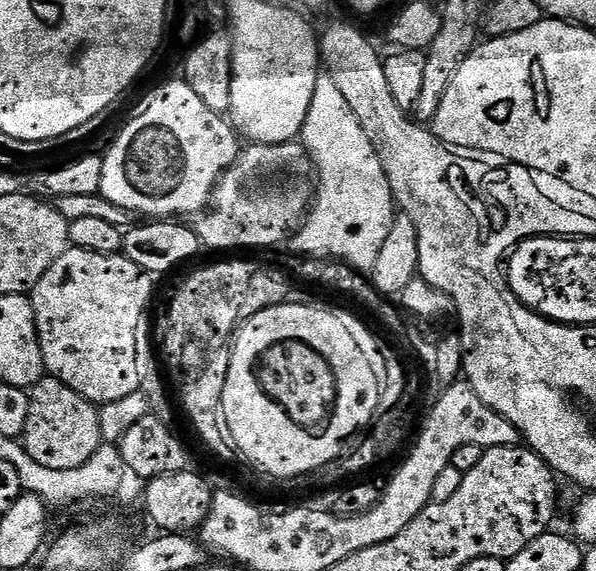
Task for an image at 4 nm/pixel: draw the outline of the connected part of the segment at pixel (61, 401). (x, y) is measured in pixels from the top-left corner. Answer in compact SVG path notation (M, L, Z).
M51 374L31 388L28 401L30 414L26 414L22 443L38 466L46 466L46 470L74 470L94 458L102 443L97 405L70 390L70 386Z

